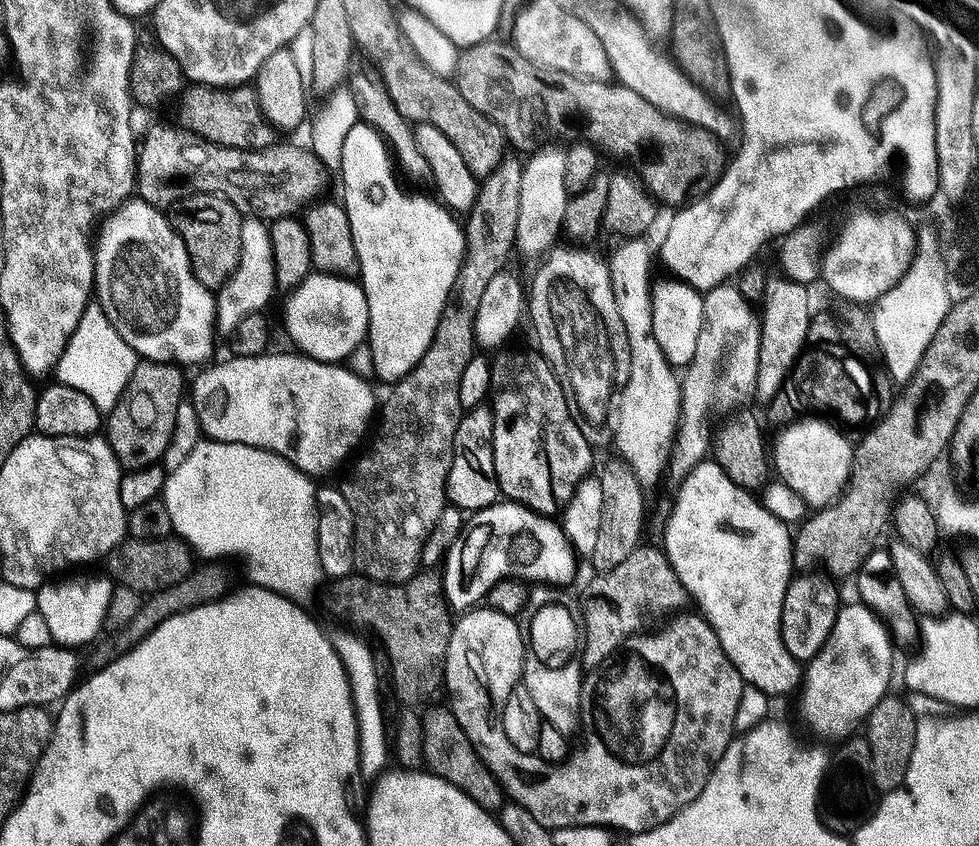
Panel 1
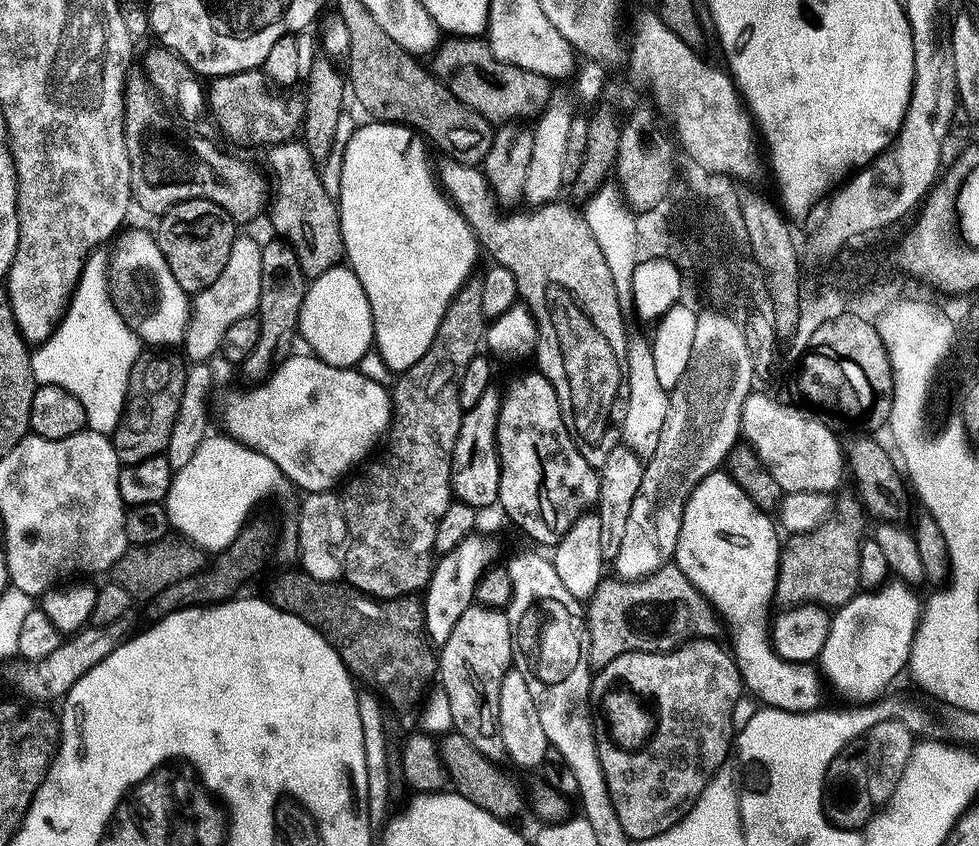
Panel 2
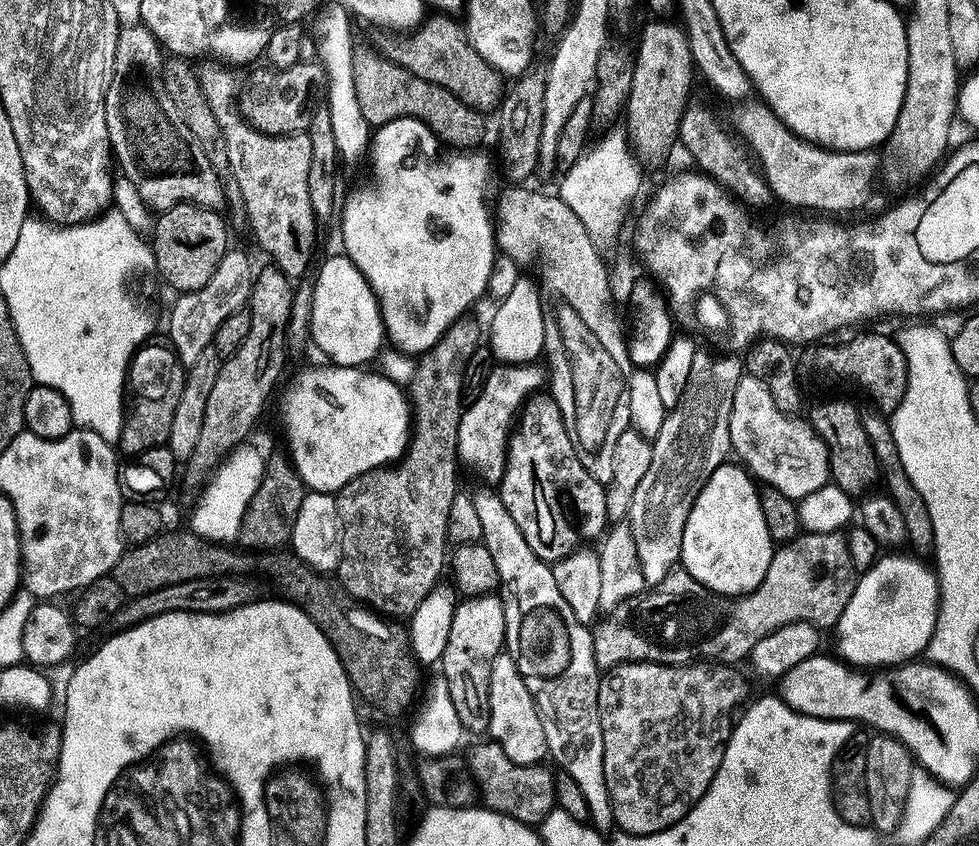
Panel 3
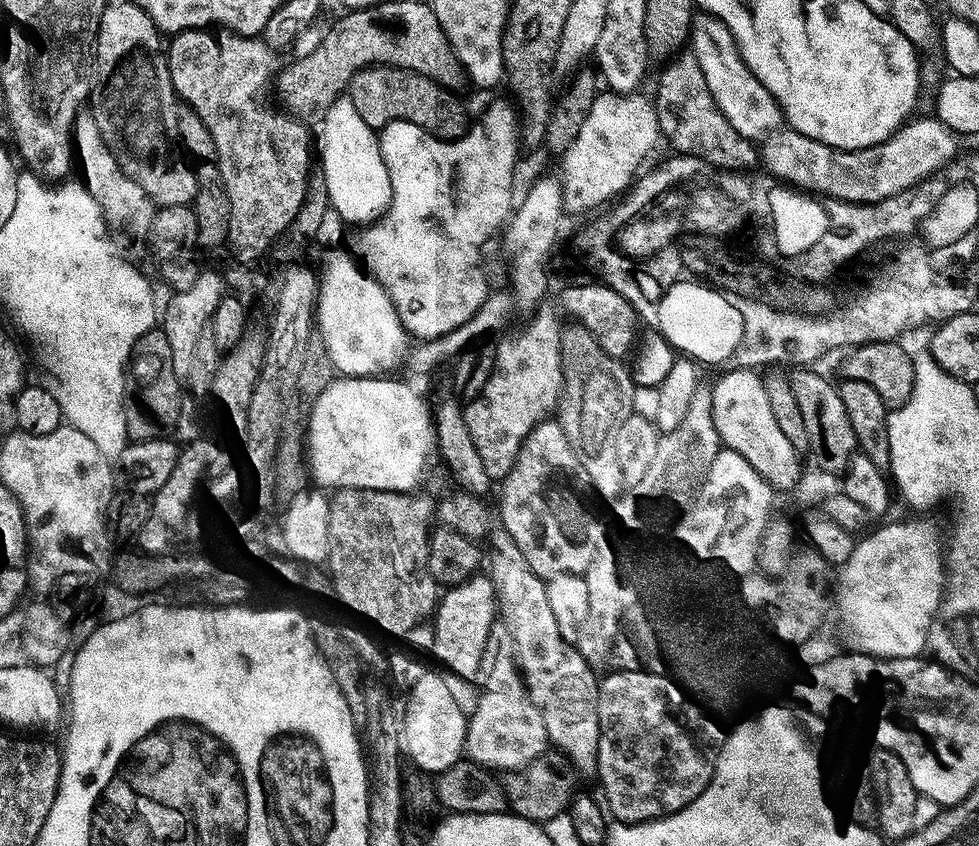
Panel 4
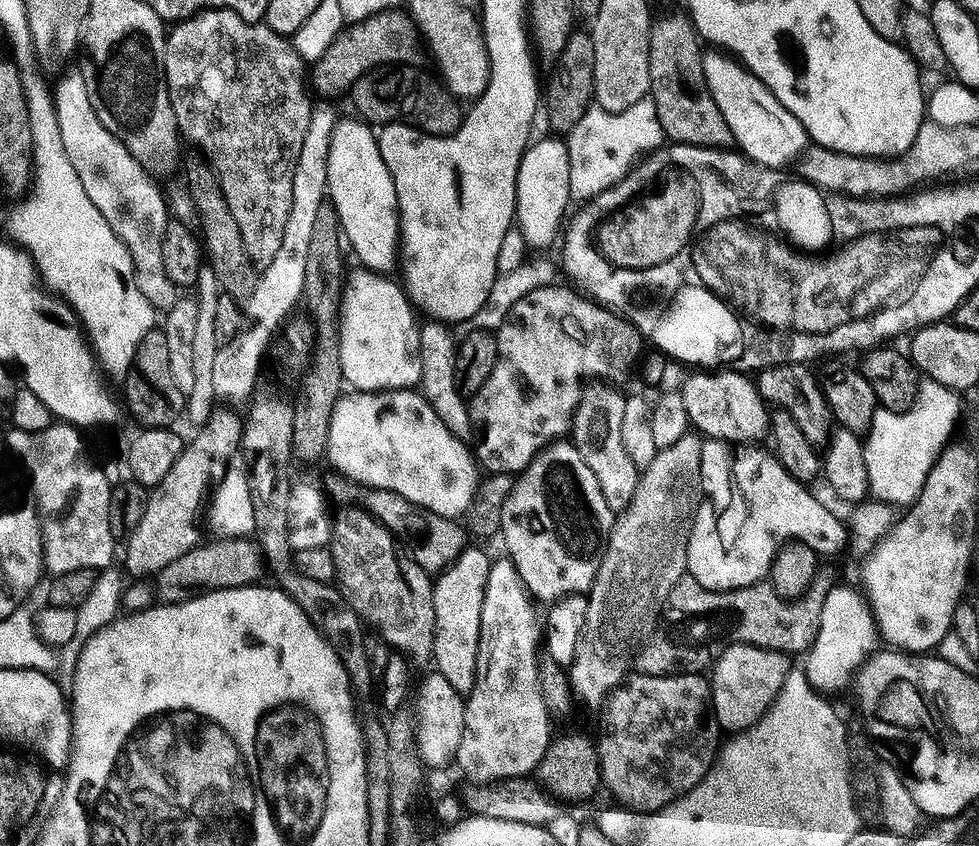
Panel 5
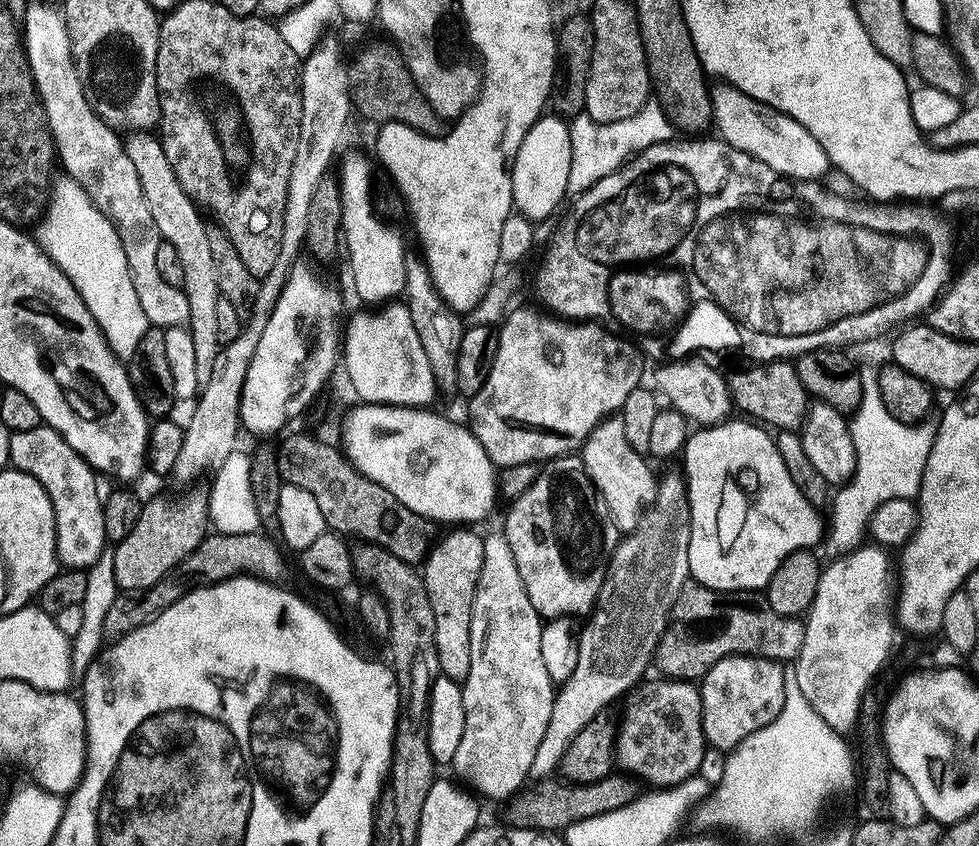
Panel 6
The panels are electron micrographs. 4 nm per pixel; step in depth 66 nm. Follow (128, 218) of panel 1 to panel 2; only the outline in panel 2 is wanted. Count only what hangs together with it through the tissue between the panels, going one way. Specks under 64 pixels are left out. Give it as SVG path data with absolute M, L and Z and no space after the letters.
M127 232L115 241L116 253L112 252L110 256L108 277L112 300L145 345L153 344L156 350L175 349L172 348L175 344L176 347L183 345L188 332L193 306L190 293L182 290L178 278L174 278L174 270L170 270L160 249L160 241L153 233L151 236L148 232Z

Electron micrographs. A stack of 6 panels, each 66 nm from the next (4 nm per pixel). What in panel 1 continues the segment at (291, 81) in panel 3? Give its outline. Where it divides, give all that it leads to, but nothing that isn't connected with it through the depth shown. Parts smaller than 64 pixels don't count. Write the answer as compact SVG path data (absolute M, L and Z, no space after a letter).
M188 86L184 88L178 102L180 102L181 120L179 123L203 143L217 144L230 150L246 150L247 152L265 152L277 143L278 133L264 115L264 105L260 103L260 93L255 87Z

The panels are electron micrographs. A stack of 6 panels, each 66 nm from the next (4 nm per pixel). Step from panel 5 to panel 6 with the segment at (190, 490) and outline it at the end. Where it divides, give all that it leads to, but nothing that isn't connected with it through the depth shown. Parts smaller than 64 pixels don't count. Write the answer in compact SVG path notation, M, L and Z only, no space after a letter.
M196 492L177 504L168 500L152 500L144 504L138 526L130 530L130 538L115 545L115 577L119 591L124 594L143 594L171 577L210 535L208 515L209 493Z

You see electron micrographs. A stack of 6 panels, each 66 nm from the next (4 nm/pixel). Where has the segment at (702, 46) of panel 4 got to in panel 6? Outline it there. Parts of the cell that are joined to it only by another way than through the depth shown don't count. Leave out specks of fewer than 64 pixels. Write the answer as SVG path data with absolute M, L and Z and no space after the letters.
M721 84L713 89L713 123L719 137L731 145L733 151L764 164L783 179L818 182L831 171L831 160L821 143L801 123L768 104L754 99L743 89Z

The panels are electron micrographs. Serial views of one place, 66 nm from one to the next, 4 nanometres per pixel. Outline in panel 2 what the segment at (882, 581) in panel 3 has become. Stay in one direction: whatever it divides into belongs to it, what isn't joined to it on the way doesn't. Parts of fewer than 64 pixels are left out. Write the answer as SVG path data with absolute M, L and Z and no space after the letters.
M888 582L884 584L879 590L875 591L865 591L863 594L858 595L846 605L845 608L839 609L831 617L831 625L832 629L829 632L829 637L826 641L825 649L822 650L821 656L818 661L819 671L822 673L823 679L827 681L829 685L832 684L837 688L838 691L841 692L842 695L845 696L845 701L855 702L860 706L867 706L873 702L879 701L881 697L885 695L891 689L891 684L895 682L896 679L899 678L900 675L905 675L906 669L908 668L908 663L910 662L910 658L912 657L912 647L914 646L914 638L916 637L916 627L920 624L920 618L922 615L922 600L919 600L918 597L915 596L912 591L914 591L913 585L908 582L896 582L900 584L893 584L893 582Z

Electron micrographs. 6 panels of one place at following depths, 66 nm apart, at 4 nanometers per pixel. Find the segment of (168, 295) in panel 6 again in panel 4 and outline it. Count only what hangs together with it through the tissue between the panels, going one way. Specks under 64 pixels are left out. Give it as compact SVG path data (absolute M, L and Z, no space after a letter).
M91 114L81 115L74 129L74 148L78 153L78 164L84 167L83 181L88 192L104 211L104 216L113 229L121 228L132 236L151 237L158 215L158 205L120 168L116 155L108 148L108 143L96 125L96 117Z

